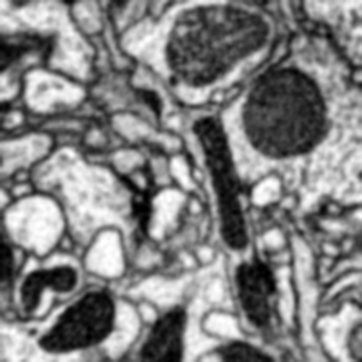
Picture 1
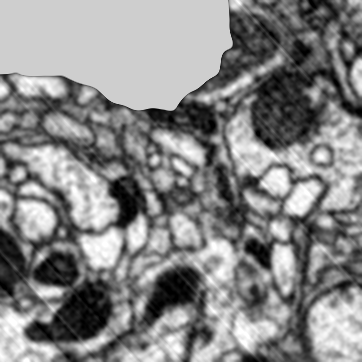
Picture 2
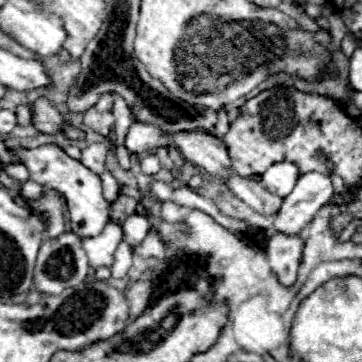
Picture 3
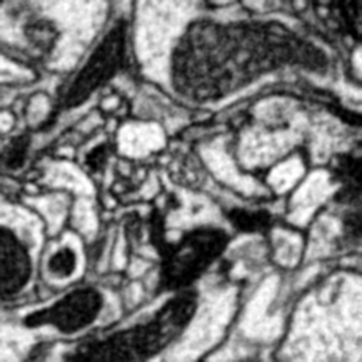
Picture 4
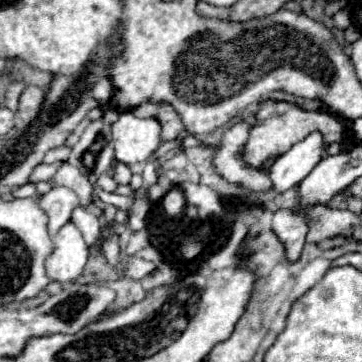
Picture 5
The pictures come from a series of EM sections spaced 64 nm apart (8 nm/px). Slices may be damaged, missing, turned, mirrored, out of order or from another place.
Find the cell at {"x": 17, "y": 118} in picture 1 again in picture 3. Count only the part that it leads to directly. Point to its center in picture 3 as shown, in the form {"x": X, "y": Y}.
{"x": 5, "y": 121}

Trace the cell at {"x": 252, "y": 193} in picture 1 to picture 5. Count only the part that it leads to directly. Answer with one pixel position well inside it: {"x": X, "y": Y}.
{"x": 289, "y": 171}

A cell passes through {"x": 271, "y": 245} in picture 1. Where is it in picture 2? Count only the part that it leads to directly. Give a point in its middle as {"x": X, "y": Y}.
{"x": 280, "y": 229}

